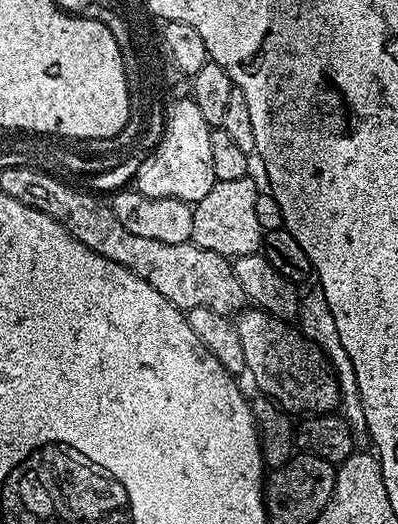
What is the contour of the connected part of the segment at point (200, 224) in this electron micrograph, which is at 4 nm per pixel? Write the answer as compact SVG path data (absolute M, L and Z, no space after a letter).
M248 174L231 181L217 181L207 194L203 194L203 198L193 205L192 243L226 258L260 253L263 229L259 226L259 217L255 215L259 189L252 178Z

